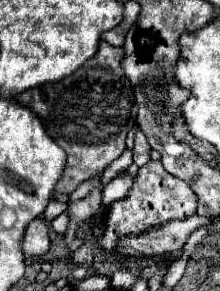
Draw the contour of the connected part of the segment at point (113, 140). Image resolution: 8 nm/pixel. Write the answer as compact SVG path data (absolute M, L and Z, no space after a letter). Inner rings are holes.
M100 42L98 52L74 74L62 78L60 82L42 84L30 88L16 96L16 100L34 110L42 120L48 136L66 152L66 168L58 180L54 194L72 194L78 184L102 172L110 162L114 162L124 150L124 140L128 132L136 126L136 102L132 96L132 86L120 68L124 48Z

